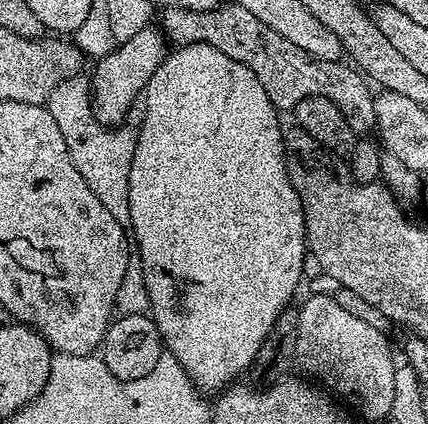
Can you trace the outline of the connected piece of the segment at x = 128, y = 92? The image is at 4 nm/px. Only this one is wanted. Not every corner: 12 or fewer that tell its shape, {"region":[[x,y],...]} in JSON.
{"region":[[151,26],[89,77],[94,119],[121,125],[167,52]]}

